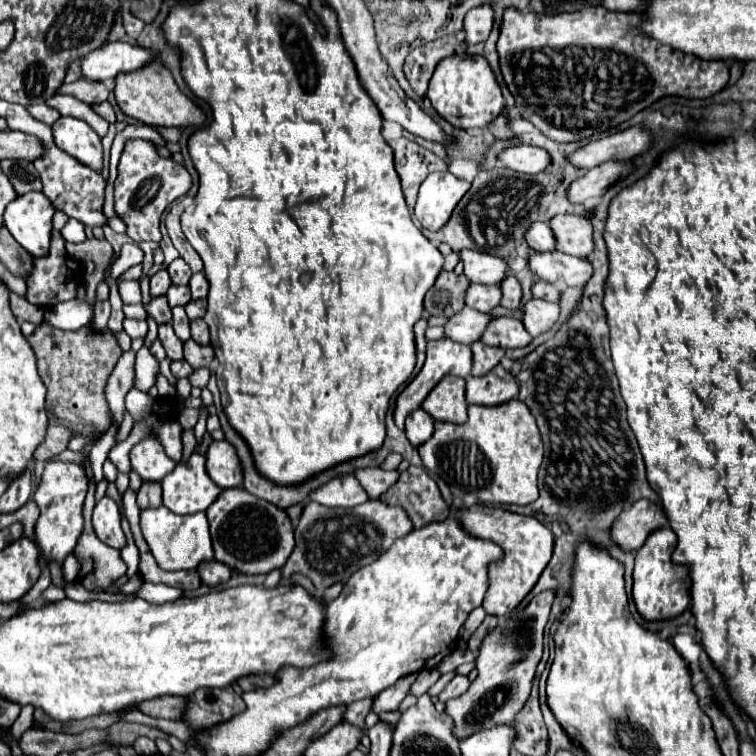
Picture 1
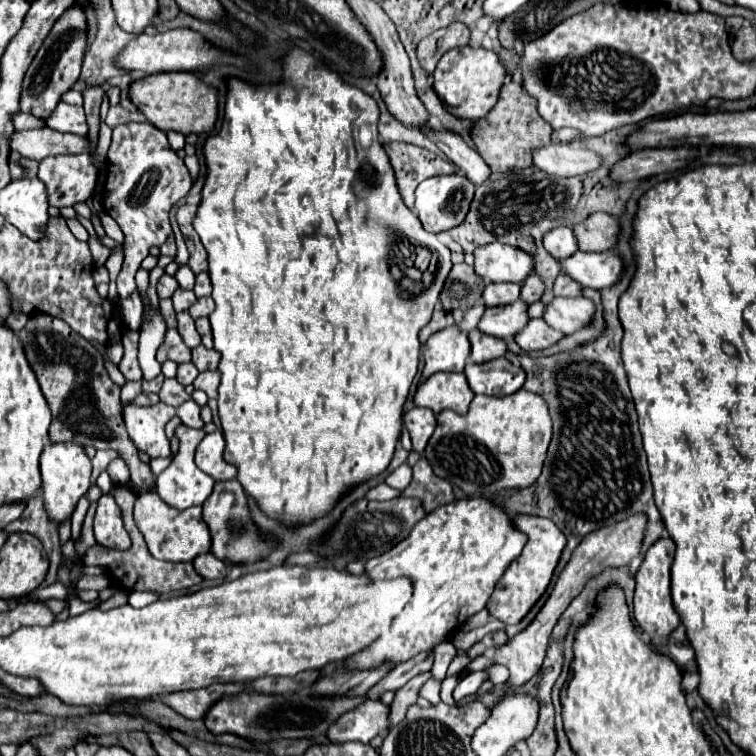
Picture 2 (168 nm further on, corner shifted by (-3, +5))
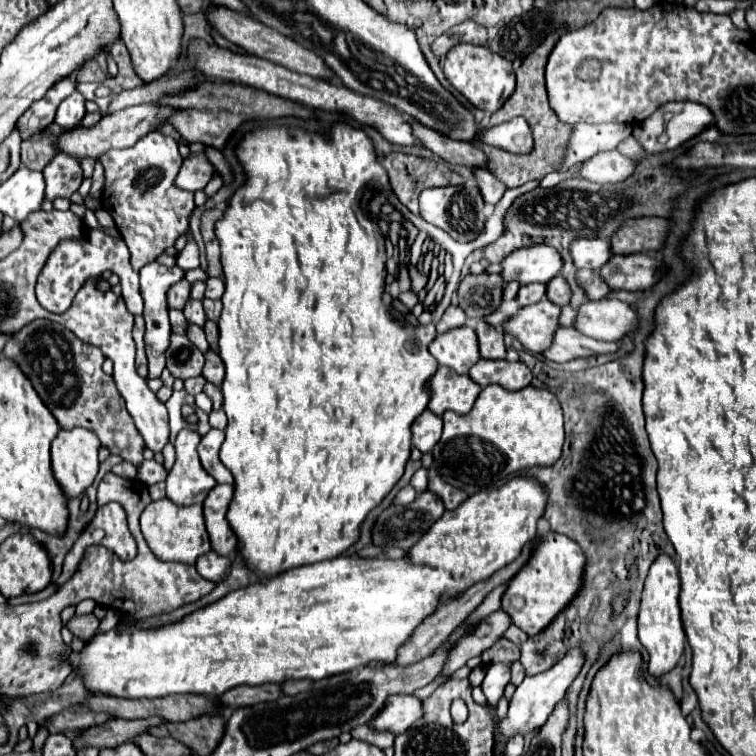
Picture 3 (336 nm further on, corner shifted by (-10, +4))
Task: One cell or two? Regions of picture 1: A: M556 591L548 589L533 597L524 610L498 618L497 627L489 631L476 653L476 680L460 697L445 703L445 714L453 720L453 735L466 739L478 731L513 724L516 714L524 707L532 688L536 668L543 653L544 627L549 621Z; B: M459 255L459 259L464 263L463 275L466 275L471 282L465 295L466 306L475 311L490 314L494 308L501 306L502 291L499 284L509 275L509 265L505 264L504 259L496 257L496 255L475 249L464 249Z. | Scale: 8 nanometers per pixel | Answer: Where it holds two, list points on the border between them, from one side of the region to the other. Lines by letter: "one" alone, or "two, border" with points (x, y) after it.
A: one
B: two, border (471, 283), (485, 284), (498, 285)

